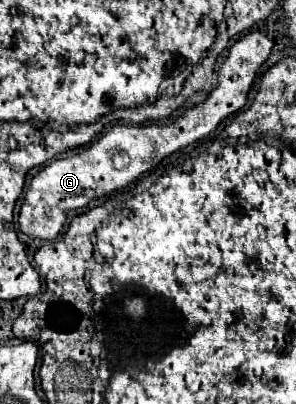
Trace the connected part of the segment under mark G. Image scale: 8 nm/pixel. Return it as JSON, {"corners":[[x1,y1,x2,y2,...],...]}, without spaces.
{"corners":[[252,30,250,34,234,42,234,46,230,48,228,58,218,70,218,86,208,94,208,98,196,108,190,108,184,116,180,116,172,124,164,124,164,126,160,124,138,124,138,126,116,124,106,134,102,134,98,140,94,140,86,150,74,156,58,158,50,162,46,168,42,168,32,178,30,188,24,194,22,214,18,214,20,230,32,238,42,238,42,240,56,238,70,210,84,208,92,200,98,200,114,190,128,186,140,174,146,174,156,164,160,164,162,158,214,132,216,126,226,116,234,114,246,104,246,98,256,80,256,74,260,66,268,60,272,46,274,42,266,34]]}

